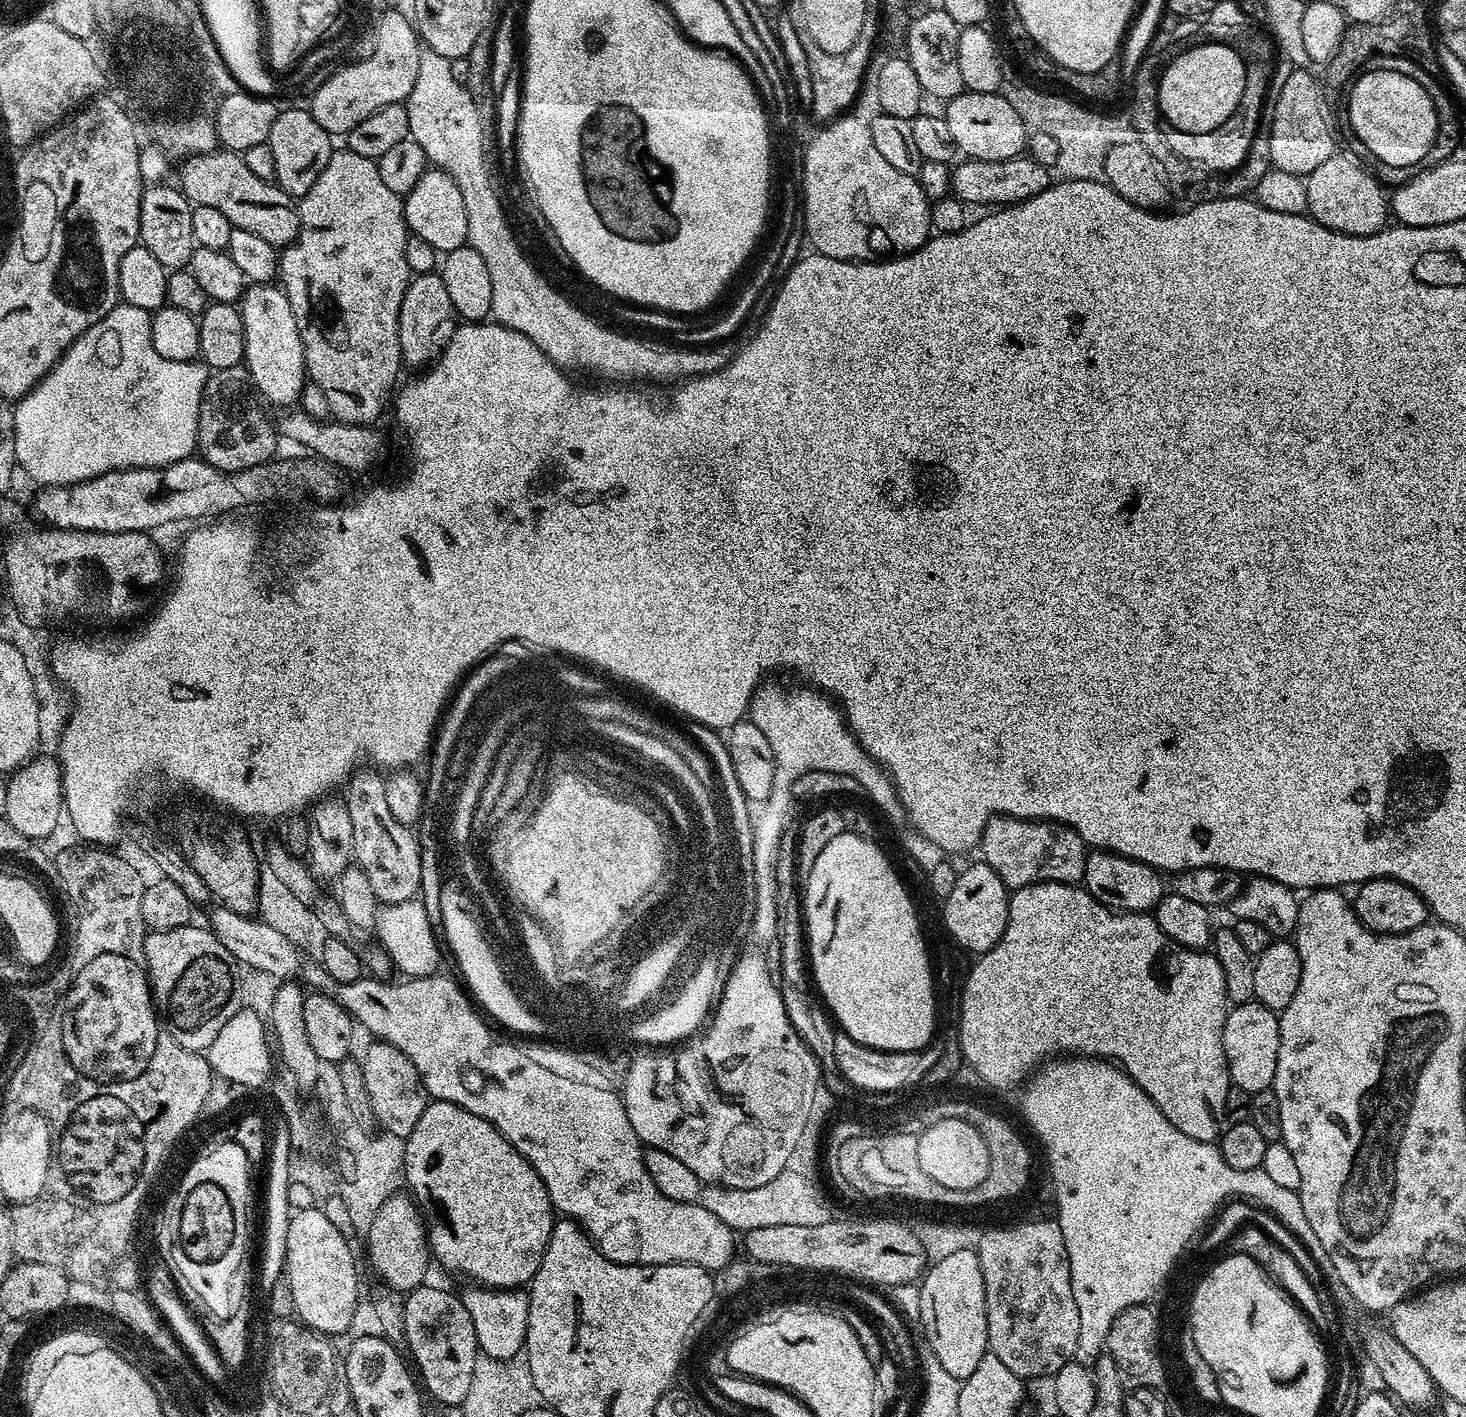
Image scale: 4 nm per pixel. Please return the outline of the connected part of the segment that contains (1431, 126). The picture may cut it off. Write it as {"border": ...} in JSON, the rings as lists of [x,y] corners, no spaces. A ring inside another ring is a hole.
{"border":[[[1394,70],[1365,71],[1355,77],[1347,96],[1348,120],[1357,138],[1368,147],[1369,154],[1377,156],[1382,163],[1392,168],[1408,168],[1418,163],[1431,148],[1433,151],[1438,140],[1438,113],[1430,94],[1426,94],[1426,90],[1418,86],[1418,82],[1414,82],[1408,73]]]}

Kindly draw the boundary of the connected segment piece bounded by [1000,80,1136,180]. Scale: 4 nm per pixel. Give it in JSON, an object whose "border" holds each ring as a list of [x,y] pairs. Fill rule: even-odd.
{"border":[[[1011,80],[1001,85],[1000,93],[1022,119],[1025,133],[1046,133],[1057,139],[1059,154],[1055,169],[1067,179],[1099,179],[1104,169],[1105,154],[1114,146],[1135,139],[1136,136],[1132,128],[1133,121],[1127,115],[1102,114],[1082,106],[1084,104],[1073,97],[1070,99],[1060,94],[1042,92],[1034,86]]]}

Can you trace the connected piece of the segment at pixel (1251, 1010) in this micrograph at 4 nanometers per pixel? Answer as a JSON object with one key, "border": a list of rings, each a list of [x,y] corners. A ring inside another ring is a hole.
{"border":[[[1249,1002],[1235,1005],[1229,1011],[1222,1030],[1222,1046],[1228,1063],[1228,1078],[1247,1094],[1271,1089],[1274,1070],[1278,1066],[1280,1045],[1280,1017],[1265,1004]]]}

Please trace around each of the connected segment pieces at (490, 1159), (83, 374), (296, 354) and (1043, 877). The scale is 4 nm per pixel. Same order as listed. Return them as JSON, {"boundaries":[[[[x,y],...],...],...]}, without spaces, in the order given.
{"boundaries":[[[[432,1100],[424,1107],[418,1126],[414,1126],[403,1145],[402,1180],[405,1185],[408,1183],[406,1188],[412,1200],[416,1204],[428,1200],[428,1189],[432,1188],[432,1192],[448,1204],[448,1216],[456,1220],[456,1240],[468,1244],[468,1252],[464,1252],[468,1260],[452,1260],[452,1252],[444,1248],[444,1260],[439,1267],[461,1272],[487,1289],[523,1289],[531,1285],[550,1242],[554,1209],[542,1178],[538,1178],[525,1156],[489,1120],[445,1100]]],[[[123,302],[117,303],[114,310],[110,310],[110,314],[106,314],[106,318],[102,318],[94,326],[90,326],[85,330],[79,338],[64,351],[62,357],[54,367],[46,373],[46,375],[39,380],[25,396],[19,397],[18,403],[15,405],[12,413],[12,421],[16,427],[16,463],[21,469],[24,468],[37,480],[40,486],[51,485],[69,485],[82,483],[84,480],[94,479],[95,476],[104,475],[107,472],[114,471],[121,468],[161,468],[164,469],[170,464],[178,463],[179,460],[191,457],[197,451],[198,445],[196,439],[198,438],[198,430],[200,429],[200,403],[204,400],[204,387],[208,384],[208,377],[210,375],[209,369],[203,363],[193,362],[187,360],[186,362],[170,362],[170,358],[162,358],[162,354],[158,354],[158,350],[154,350],[154,342],[152,341],[152,318],[145,308],[139,308],[133,304],[125,304]]],[[[253,283],[245,287],[238,301],[244,327],[243,363],[248,364],[246,372],[251,387],[270,403],[284,404],[280,406],[295,405],[306,383],[302,324],[296,321],[296,312],[287,295],[289,293],[275,283]]],[[[1003,814],[992,816],[990,822],[986,822],[980,835],[978,852],[984,855],[981,856],[983,863],[991,866],[998,874],[998,878],[1002,878],[1002,882],[1010,890],[1029,888],[1032,884],[1045,884],[1046,882],[1079,885],[1084,878],[1084,867],[1088,857],[1084,839],[1073,828],[1047,820],[1023,820]]]]}

